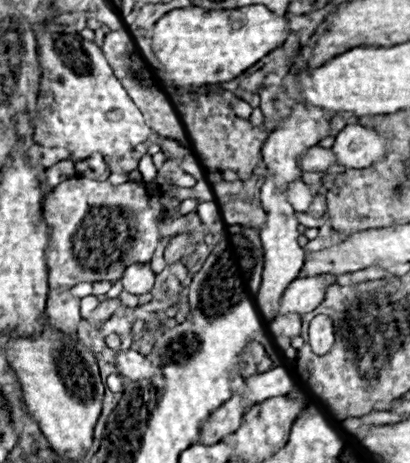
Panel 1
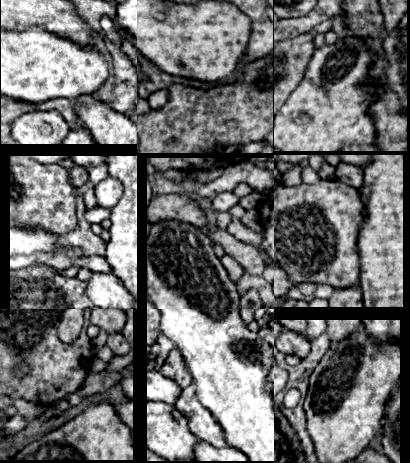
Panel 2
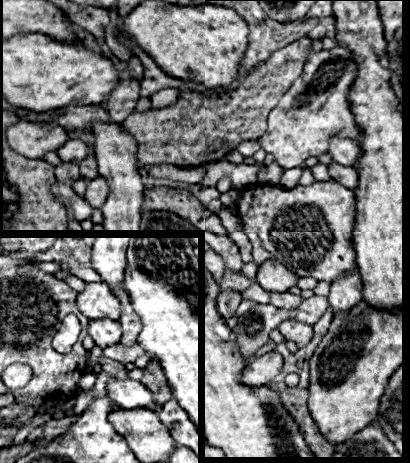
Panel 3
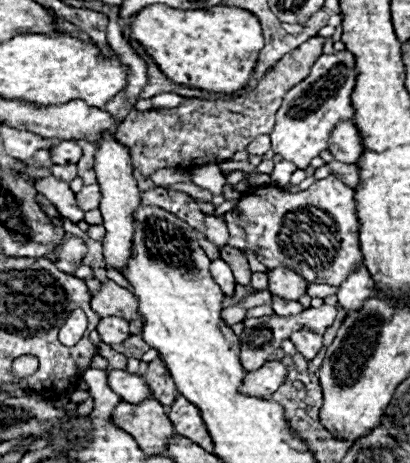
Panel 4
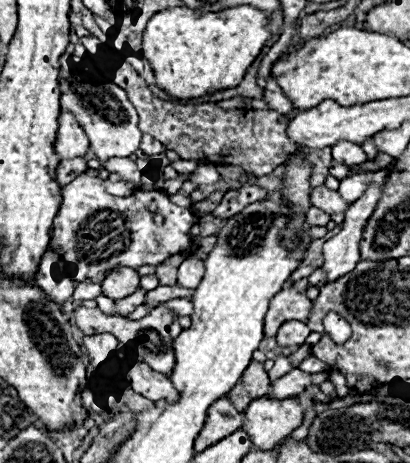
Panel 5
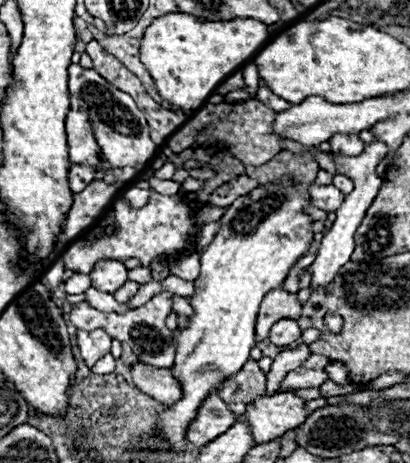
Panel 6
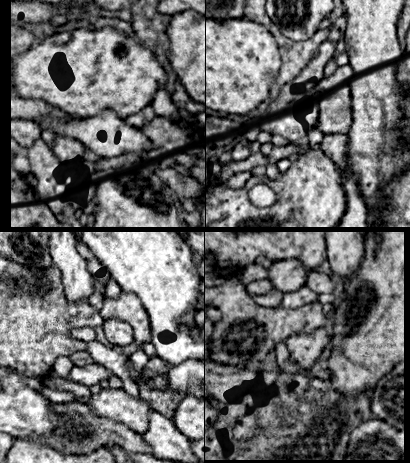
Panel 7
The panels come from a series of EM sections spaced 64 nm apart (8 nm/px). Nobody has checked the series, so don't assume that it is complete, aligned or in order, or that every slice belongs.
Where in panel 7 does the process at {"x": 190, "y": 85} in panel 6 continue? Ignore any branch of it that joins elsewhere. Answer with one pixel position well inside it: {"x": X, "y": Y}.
{"x": 227, "y": 66}

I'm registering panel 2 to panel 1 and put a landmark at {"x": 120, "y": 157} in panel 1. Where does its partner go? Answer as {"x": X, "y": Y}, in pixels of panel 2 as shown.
{"x": 291, "y": 161}

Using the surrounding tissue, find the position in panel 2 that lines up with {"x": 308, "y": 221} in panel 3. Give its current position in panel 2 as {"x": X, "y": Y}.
{"x": 309, "y": 219}

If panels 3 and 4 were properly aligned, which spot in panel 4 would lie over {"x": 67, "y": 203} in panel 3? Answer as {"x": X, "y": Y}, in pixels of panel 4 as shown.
{"x": 65, "y": 205}

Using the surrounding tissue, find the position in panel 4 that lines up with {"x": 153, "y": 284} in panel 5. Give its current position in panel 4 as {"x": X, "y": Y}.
{"x": 256, "y": 284}

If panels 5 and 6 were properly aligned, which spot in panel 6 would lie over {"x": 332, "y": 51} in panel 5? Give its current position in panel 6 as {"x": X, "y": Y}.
{"x": 324, "y": 43}

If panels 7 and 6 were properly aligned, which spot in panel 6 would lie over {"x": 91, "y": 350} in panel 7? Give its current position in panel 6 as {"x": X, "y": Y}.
{"x": 311, "y": 353}

